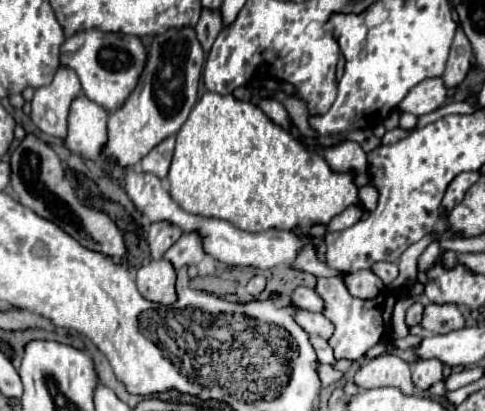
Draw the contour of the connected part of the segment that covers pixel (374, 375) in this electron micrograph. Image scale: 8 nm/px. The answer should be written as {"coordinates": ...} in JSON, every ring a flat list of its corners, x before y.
{"coordinates":[[384,353,380,357,374,357,370,361,364,361,360,371,354,377,354,383,362,389,378,389,378,387,398,387,404,395,414,393,414,383,412,383,412,371,410,365,390,353]]}

